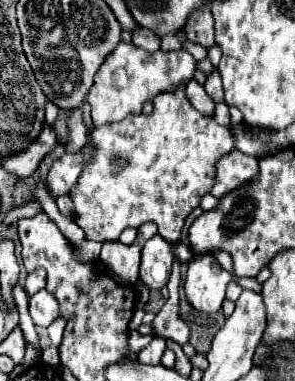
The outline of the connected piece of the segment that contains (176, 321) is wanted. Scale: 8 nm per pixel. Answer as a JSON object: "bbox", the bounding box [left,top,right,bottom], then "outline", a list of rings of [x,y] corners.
{"bbox":[151,259,189,345],"outline":[[[175,259],[173,263],[173,271],[171,271],[171,279],[167,283],[169,289],[169,299],[163,305],[163,309],[157,313],[157,317],[153,319],[151,327],[153,327],[153,335],[161,337],[161,339],[171,339],[179,345],[189,341],[189,325],[179,317],[179,269],[181,263]]]}

